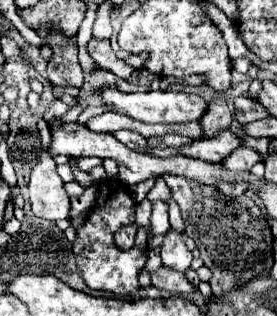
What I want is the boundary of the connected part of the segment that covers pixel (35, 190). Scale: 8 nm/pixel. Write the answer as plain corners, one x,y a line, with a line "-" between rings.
39,118
38,132
42,140
42,154
38,166
32,170
30,176
30,204
32,212
38,218
58,222
70,218
70,196
64,190
64,182
56,172
56,164
48,153
48,145
51,142
48,124
43,118

